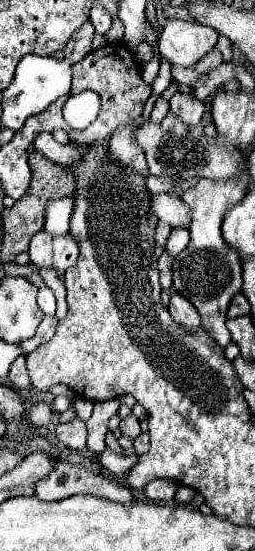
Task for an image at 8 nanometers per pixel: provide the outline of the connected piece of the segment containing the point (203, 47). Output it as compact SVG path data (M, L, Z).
M168 20L158 42L160 54L170 64L194 66L208 50L216 46L218 32L188 20Z

